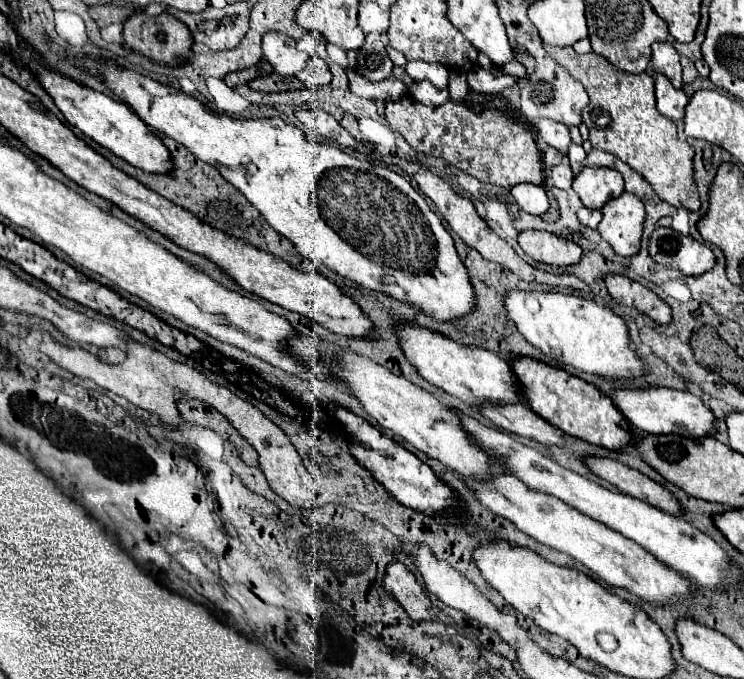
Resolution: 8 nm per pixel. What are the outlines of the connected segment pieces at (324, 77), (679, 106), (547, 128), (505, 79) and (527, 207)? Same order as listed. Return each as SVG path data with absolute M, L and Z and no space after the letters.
M310 57L304 71L298 75L298 79L306 85L306 87L324 87L332 81L332 75L328 71L328 65L324 63L324 59L320 57Z
M654 75L656 81L656 109L660 115L668 117L670 121L678 123L684 119L684 107L688 97L682 89L674 89L672 83L664 75Z
M540 119L538 125L536 125L536 129L540 131L542 139L544 139L548 145L552 145L554 149L558 149L558 151L562 151L562 153L568 151L572 139L570 139L570 131L568 131L568 127L566 127L564 123L550 121L550 119Z
M478 67L476 71L468 73L468 85L476 93L500 93L500 89L504 89L504 87L518 85L518 77L514 77L514 75L492 77L488 71L484 71L484 69Z
M520 183L510 189L518 207L530 215L544 215L548 211L548 197L544 187L532 183Z

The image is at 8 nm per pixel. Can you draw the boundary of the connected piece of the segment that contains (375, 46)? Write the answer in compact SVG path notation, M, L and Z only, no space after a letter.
M366 35L366 41L360 49L348 51L348 63L356 73L372 81L390 77L394 67L386 53L384 43L380 41L380 35Z

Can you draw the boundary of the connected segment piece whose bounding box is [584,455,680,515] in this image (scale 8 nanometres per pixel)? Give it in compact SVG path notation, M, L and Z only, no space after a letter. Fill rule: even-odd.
M586 455L584 465L596 477L612 483L618 491L622 491L630 497L636 497L648 505L654 505L670 515L676 515L680 511L680 505L672 497L672 493L666 491L664 487L660 487L658 483L654 483L652 479L648 479L646 475L642 475L640 471L634 471L614 459L596 457L596 455Z

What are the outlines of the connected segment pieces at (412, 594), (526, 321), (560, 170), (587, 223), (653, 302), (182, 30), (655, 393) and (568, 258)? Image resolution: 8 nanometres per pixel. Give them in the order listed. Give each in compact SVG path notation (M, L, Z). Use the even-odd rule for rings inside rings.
M390 563L384 575L384 589L396 597L396 601L404 607L410 619L416 619L416 595L424 595L414 575L402 563Z
M508 291L504 299L508 319L528 343L538 347L548 357L572 365L578 371L614 379L630 379L646 373L638 355L630 347L624 319L614 311L604 309L594 301L564 293Z
M560 163L554 167L554 175L552 175L552 185L558 187L558 189L570 189L572 185L572 169L568 163Z
M582 207L582 209L576 211L576 217L578 217L578 221L580 221L584 227L596 229L598 223L600 223L600 219L602 219L602 213L600 213L598 209L586 209L586 207Z
M606 275L604 281L614 301L628 307L636 307L642 315L648 315L658 325L668 325L672 321L670 305L656 293L652 293L648 287L622 275Z
M142 11L142 13L130 15L128 21L124 23L124 43L160 65L170 65L174 61L188 59L188 53L194 41L192 41L192 33L188 31L188 27L182 21L178 21L176 17L172 17L170 13L150 17Z
M648 387L648 389L612 389L608 393L618 411L628 419L628 423L646 433L678 433L690 439L698 439L704 435L714 435L716 417L710 409L702 405L702 401L688 391L674 391L668 387Z
M522 231L518 235L518 243L530 259L544 265L568 267L576 265L582 257L582 249L574 241L546 231Z

